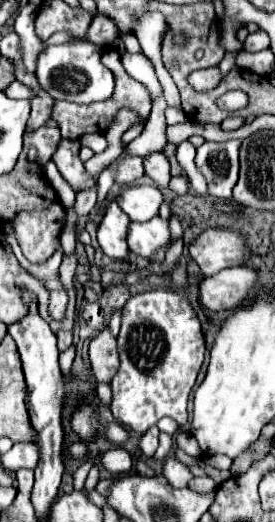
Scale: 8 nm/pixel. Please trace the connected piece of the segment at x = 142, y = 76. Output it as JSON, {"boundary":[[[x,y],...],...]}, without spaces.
{"boundary":[[[125,53],[125,55],[123,55],[123,65],[125,65],[125,71],[127,71],[133,79],[141,81],[141,83],[147,87],[147,91],[149,91],[149,95],[151,95],[151,101],[155,101],[155,99],[159,97],[159,93],[161,93],[161,85],[159,85],[157,77],[155,77],[153,63],[151,63],[145,55]]]}

